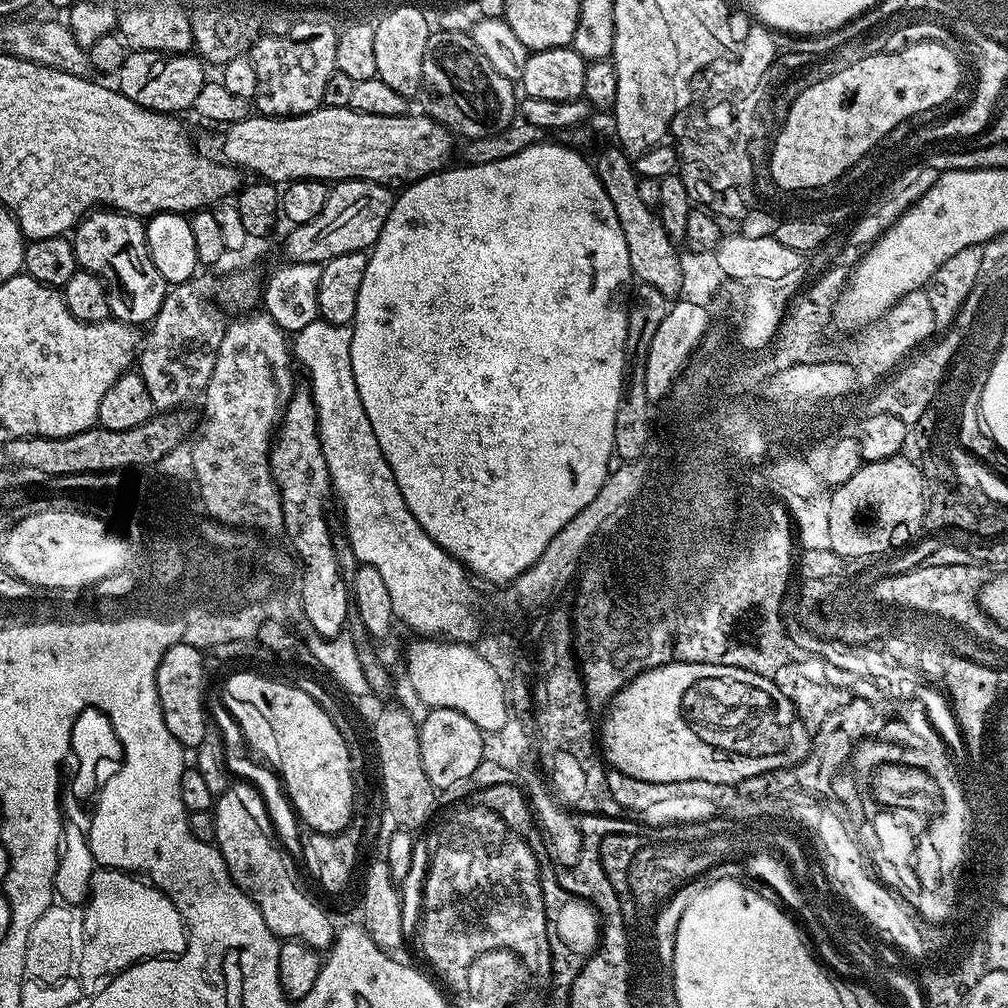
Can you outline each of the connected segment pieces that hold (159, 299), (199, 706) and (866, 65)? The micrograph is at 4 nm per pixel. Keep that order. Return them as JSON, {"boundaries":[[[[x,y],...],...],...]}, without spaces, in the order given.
{"boundaries":[[[[93,210],[76,225],[70,236],[74,246],[77,265],[83,271],[95,276],[103,276],[108,285],[108,305],[112,311],[111,319],[120,320],[123,324],[133,326],[147,325],[156,319],[162,302],[167,298],[170,285],[158,274],[158,266],[154,266],[154,258],[150,258],[150,250],[146,242],[146,224],[139,216],[127,216],[115,210]]],[[[181,642],[162,654],[162,662],[158,662],[156,671],[156,689],[166,727],[188,750],[195,750],[210,731],[208,712],[204,709],[204,659],[203,651]]],[[[924,40],[894,53],[882,52],[864,58],[838,74],[815,83],[809,89],[802,90],[790,106],[788,116],[779,125],[780,133],[772,144],[776,155],[771,158],[771,171],[776,173],[776,179],[784,185],[795,187],[819,184],[823,180],[832,180],[832,176],[847,174],[872,148],[882,143],[892,130],[904,126],[912,116],[939,109],[939,104],[946,103],[959,90],[960,60],[956,55],[953,49]]]]}

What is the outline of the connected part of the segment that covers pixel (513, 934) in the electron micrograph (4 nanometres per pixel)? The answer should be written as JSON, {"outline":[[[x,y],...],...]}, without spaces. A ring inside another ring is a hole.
{"outline":[[[464,804],[451,809],[449,811],[451,813],[446,818],[450,825],[447,827],[444,826],[441,829],[441,837],[444,844],[442,844],[440,852],[436,854],[436,860],[434,860],[434,865],[432,865],[429,873],[430,884],[428,884],[427,894],[430,911],[427,918],[421,918],[420,920],[422,952],[434,969],[442,972],[452,980],[458,980],[458,982],[464,982],[466,980],[467,972],[469,972],[469,968],[476,958],[490,953],[492,949],[508,949],[521,959],[525,967],[527,967],[532,974],[547,979],[551,973],[552,955],[550,954],[549,946],[548,916],[544,913],[544,899],[542,898],[542,886],[540,885],[541,861],[538,859],[537,853],[533,852],[531,843],[524,840],[520,835],[516,835],[513,831],[510,831],[497,812],[491,811],[479,804],[470,805],[471,804]]]}

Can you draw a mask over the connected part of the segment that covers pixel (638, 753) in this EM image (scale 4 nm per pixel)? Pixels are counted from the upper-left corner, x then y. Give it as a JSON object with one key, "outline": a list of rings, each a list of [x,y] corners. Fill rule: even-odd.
{"outline":[[[677,659],[675,662],[660,663],[655,666],[648,666],[645,672],[640,672],[636,677],[629,679],[616,696],[611,697],[608,713],[604,716],[604,725],[599,725],[598,740],[602,745],[602,756],[613,769],[629,775],[630,778],[640,779],[642,782],[652,783],[678,783],[687,780],[695,780],[697,784],[715,786],[738,786],[744,780],[753,780],[756,776],[763,776],[765,772],[780,772],[781,770],[792,770],[796,765],[802,763],[804,756],[808,753],[810,743],[810,729],[801,720],[797,707],[789,698],[783,687],[775,684],[772,676],[764,676],[761,673],[751,672],[746,669],[739,669],[738,666],[691,664],[690,661]],[[756,714],[770,716],[770,714],[786,714],[786,722],[790,728],[786,730],[786,740],[776,752],[768,754],[756,754]]]}

